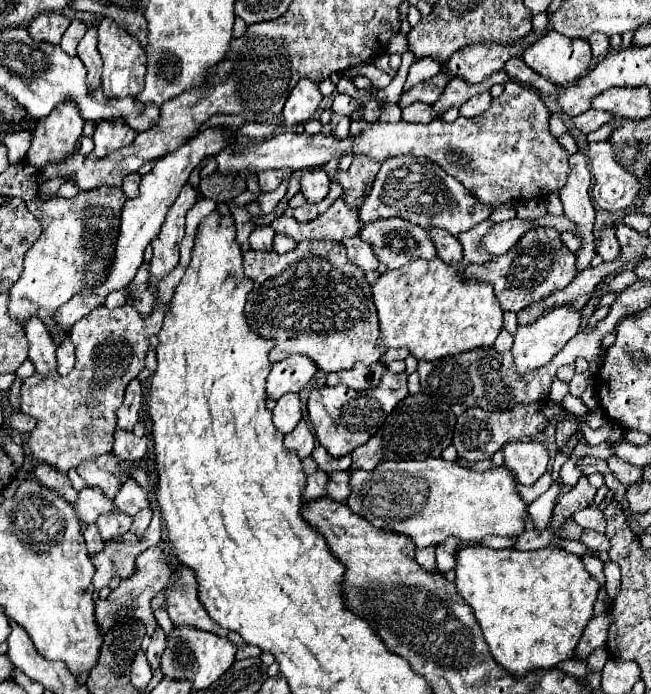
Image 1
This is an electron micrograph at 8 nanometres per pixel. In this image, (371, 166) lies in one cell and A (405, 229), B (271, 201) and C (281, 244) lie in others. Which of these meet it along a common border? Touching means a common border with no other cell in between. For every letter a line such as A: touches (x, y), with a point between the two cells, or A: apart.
A: apart
B: apart
C: apart

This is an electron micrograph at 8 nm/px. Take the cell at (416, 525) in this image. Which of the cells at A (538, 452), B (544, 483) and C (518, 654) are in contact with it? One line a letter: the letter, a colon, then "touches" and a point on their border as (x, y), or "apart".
A: touches (513, 472)
B: touches (520, 494)
C: touches (471, 543)

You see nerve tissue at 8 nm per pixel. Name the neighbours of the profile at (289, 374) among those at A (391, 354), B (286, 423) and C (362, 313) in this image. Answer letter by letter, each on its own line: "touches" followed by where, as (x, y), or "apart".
A: apart
B: touches (286, 393)
C: touches (298, 354)

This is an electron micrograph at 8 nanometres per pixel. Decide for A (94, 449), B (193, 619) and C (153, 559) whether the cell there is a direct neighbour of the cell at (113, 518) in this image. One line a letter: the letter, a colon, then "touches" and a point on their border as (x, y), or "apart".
A: apart
B: apart
C: apart

